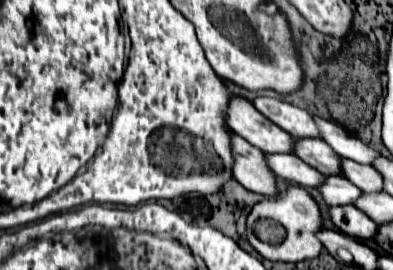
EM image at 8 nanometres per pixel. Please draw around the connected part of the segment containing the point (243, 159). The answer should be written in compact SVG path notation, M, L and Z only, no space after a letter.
M230 135L232 143L232 175L238 183L242 183L248 191L260 193L260 195L274 195L274 173L266 167L262 159L262 151L246 143L240 135Z

